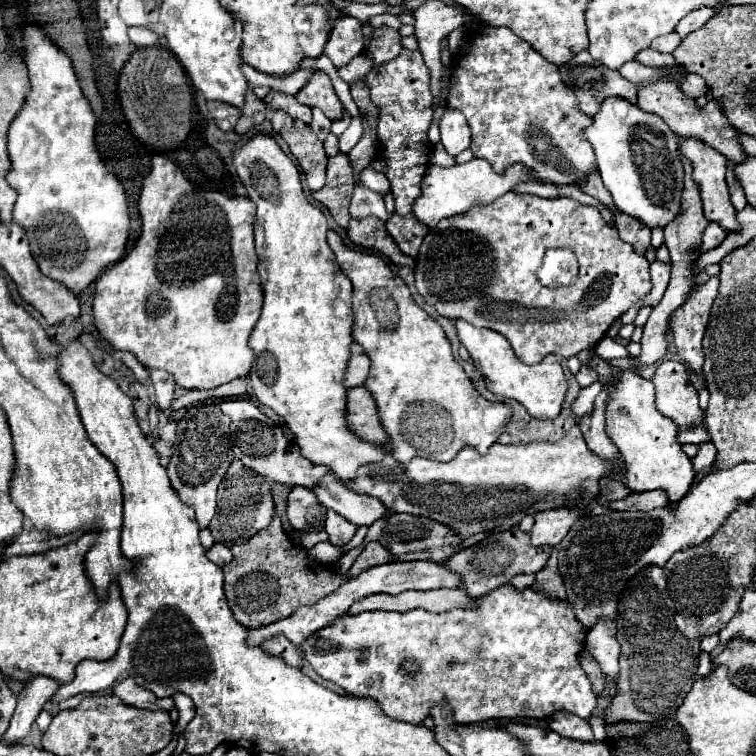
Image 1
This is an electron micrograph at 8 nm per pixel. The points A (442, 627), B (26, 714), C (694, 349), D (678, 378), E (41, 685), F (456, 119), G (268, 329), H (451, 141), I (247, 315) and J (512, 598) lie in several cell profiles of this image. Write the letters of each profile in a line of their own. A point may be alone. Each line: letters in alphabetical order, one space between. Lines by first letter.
A J
B E
C
D
F H
G
I

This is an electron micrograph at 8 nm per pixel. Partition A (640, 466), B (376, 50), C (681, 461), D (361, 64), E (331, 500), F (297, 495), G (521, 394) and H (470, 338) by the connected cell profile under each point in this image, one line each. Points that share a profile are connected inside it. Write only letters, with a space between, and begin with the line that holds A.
A C
B
D
E
F
G H

